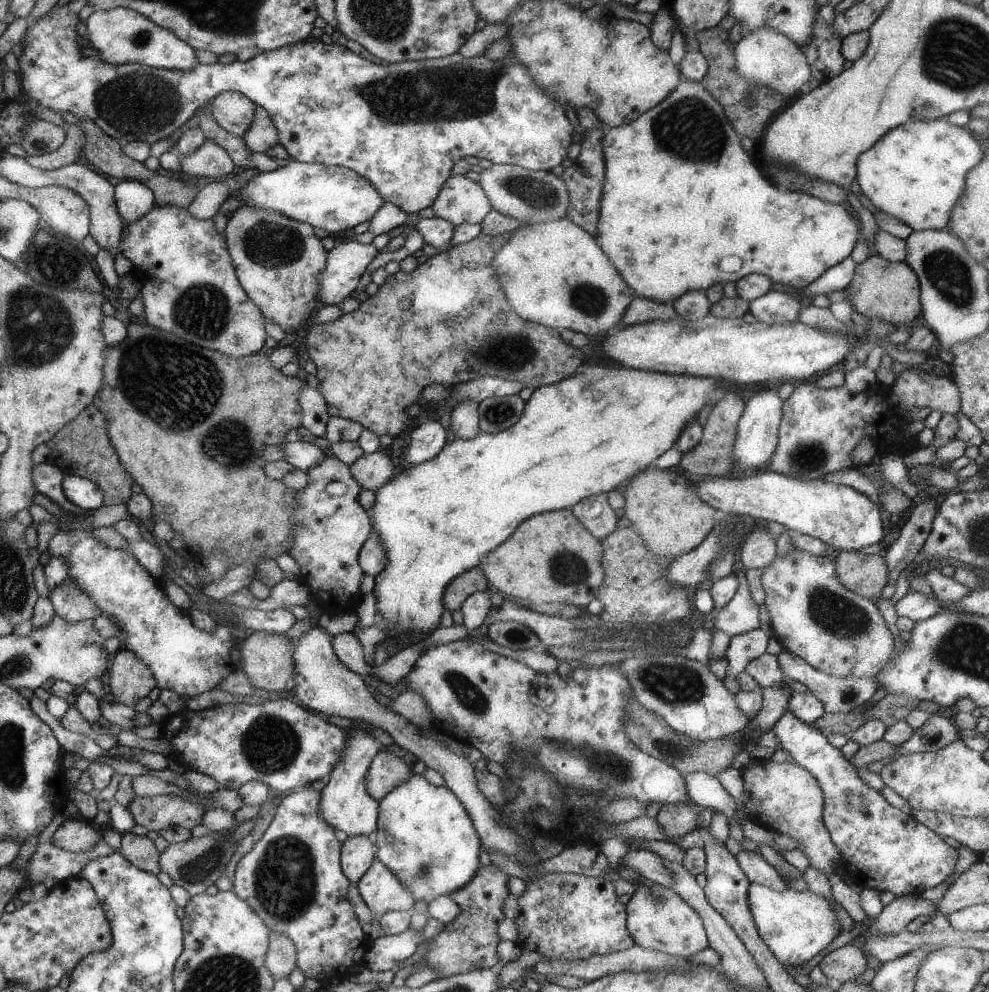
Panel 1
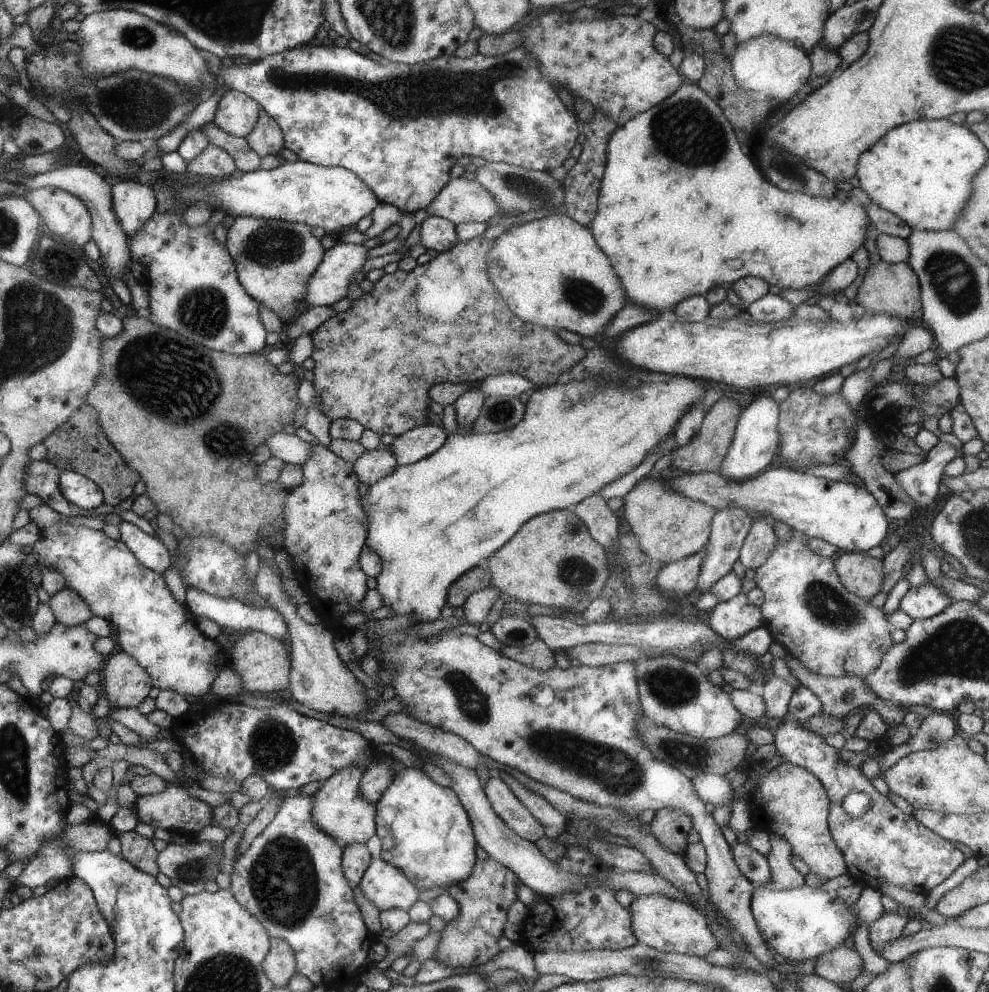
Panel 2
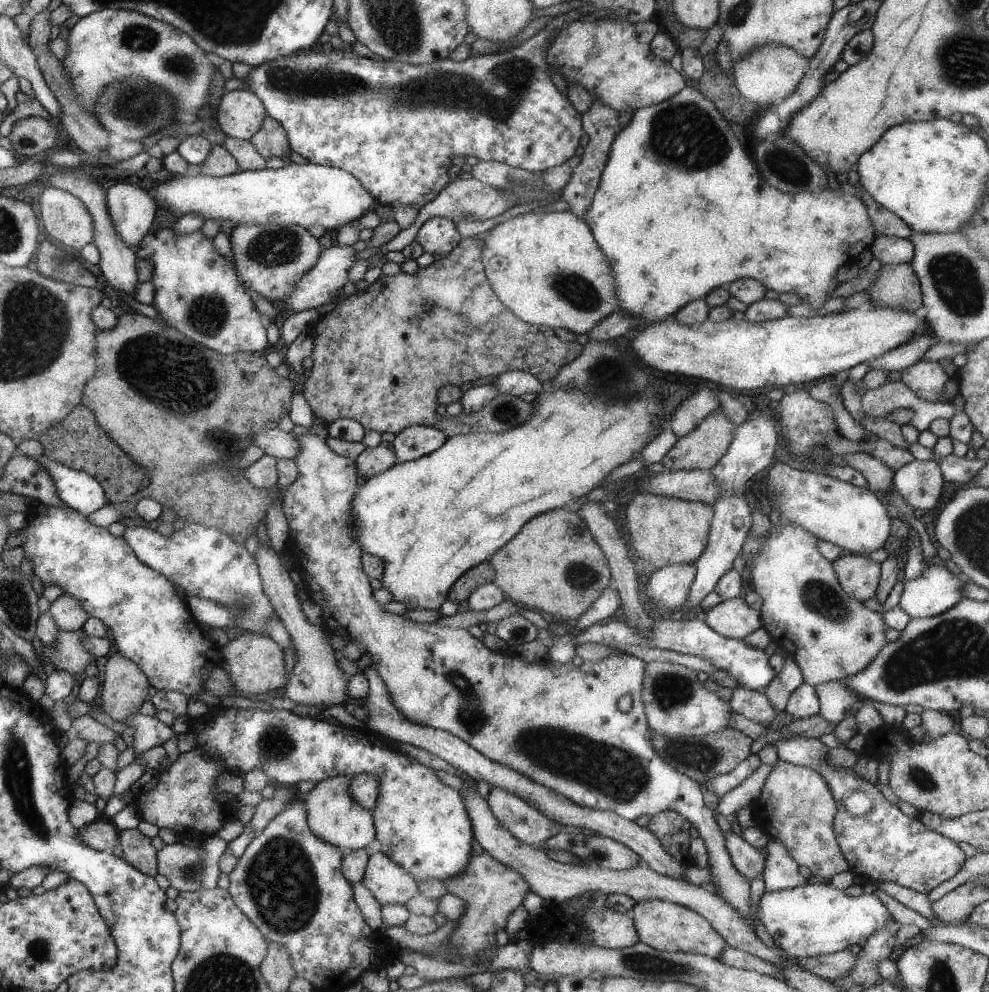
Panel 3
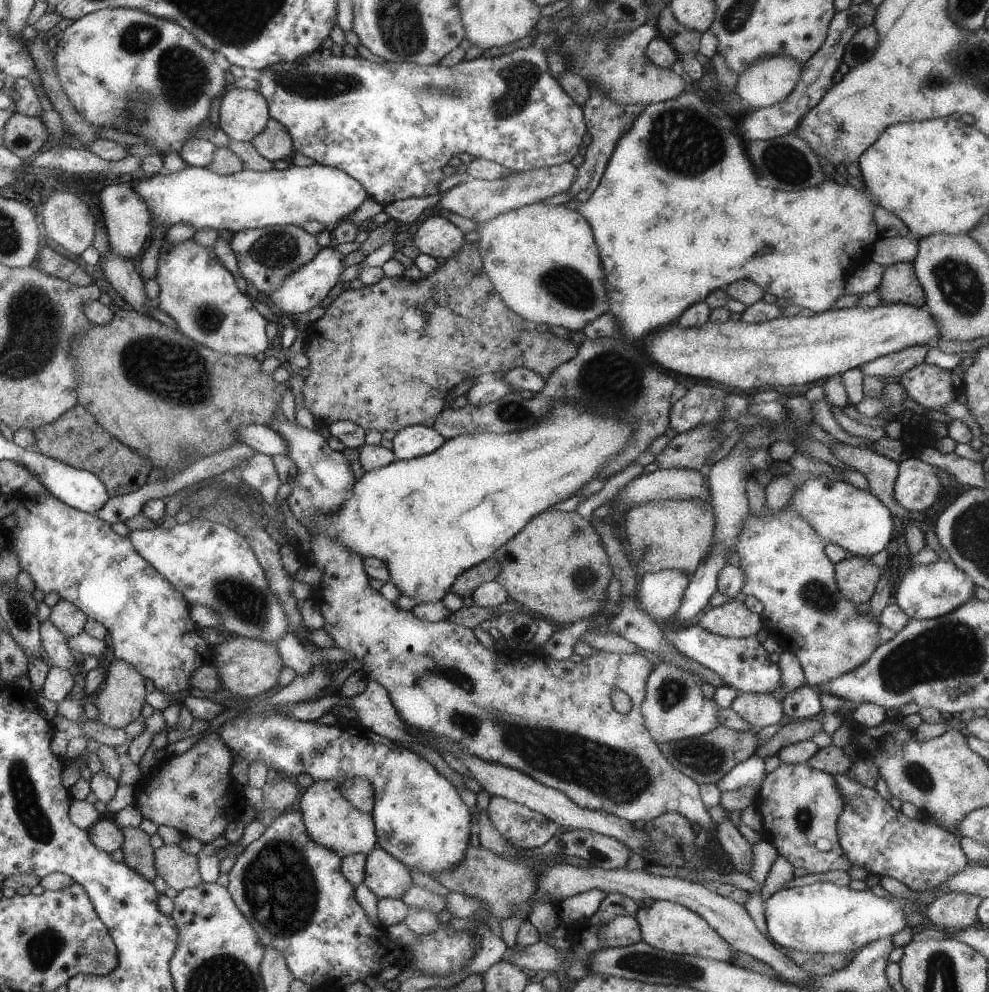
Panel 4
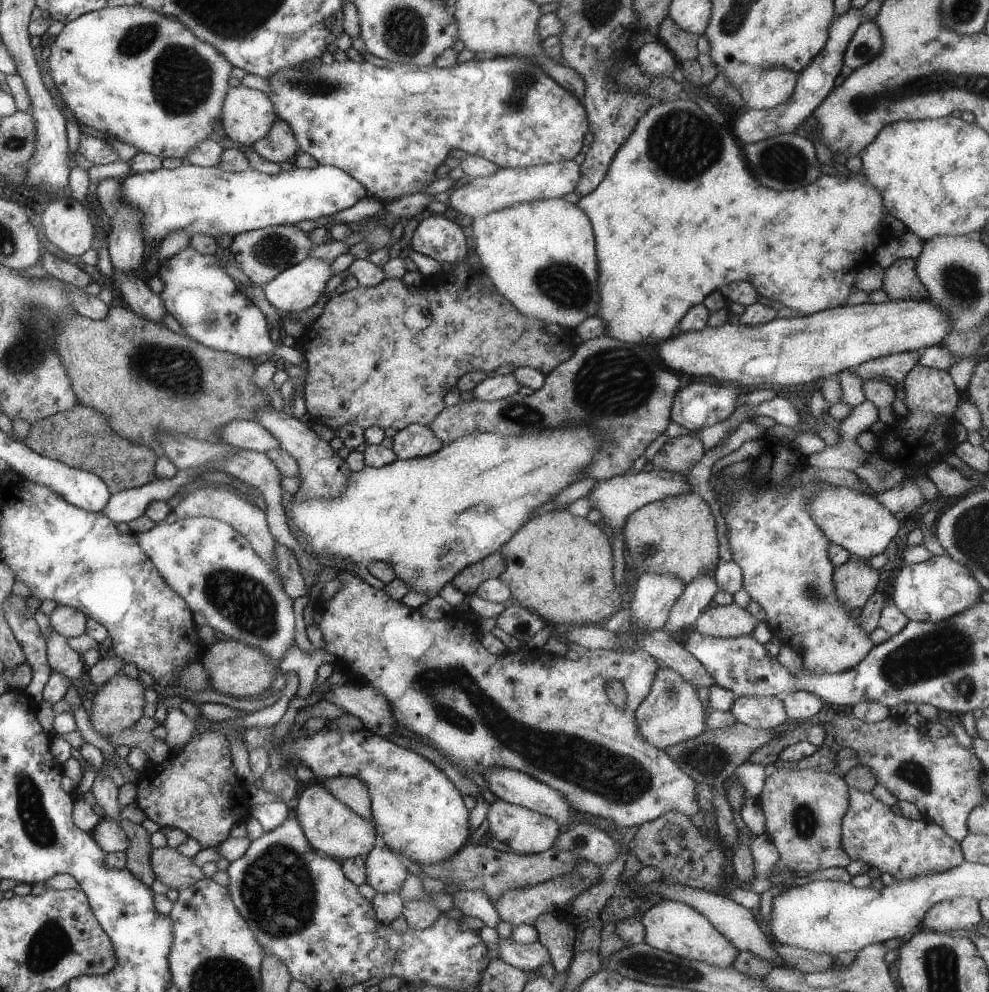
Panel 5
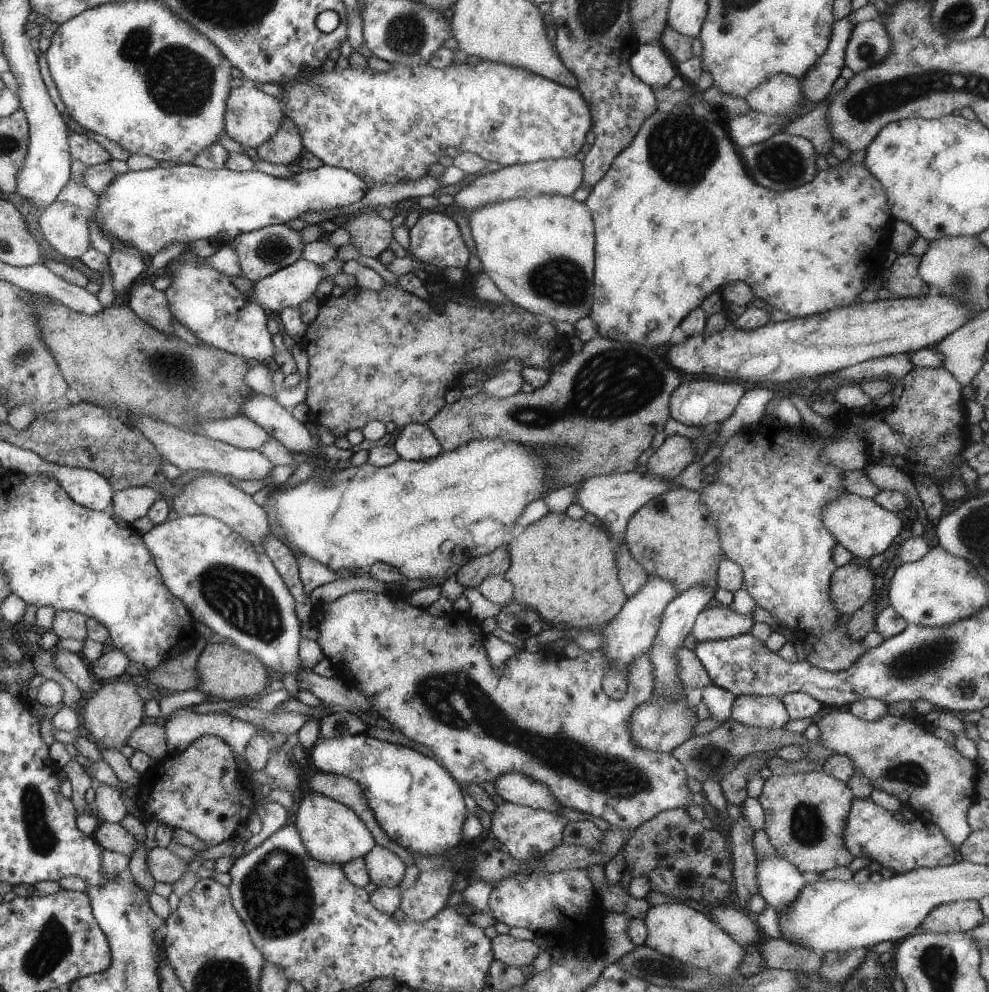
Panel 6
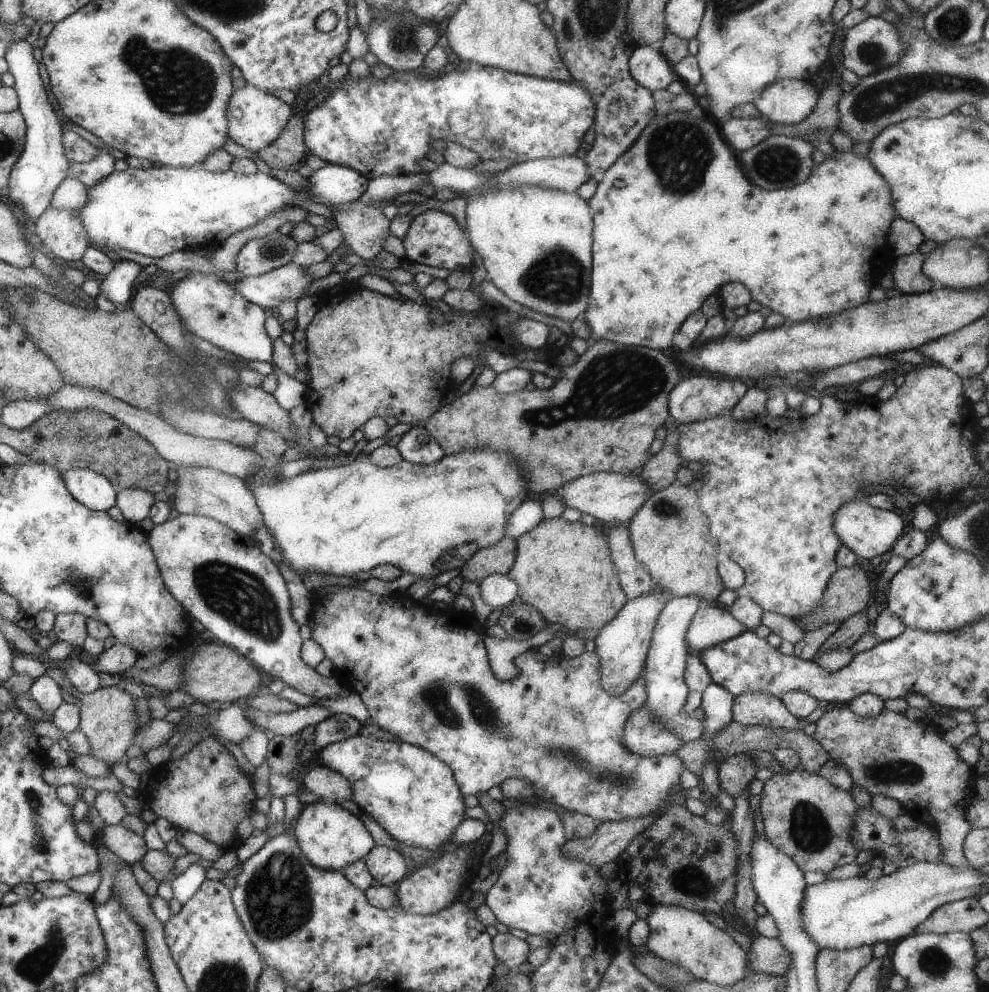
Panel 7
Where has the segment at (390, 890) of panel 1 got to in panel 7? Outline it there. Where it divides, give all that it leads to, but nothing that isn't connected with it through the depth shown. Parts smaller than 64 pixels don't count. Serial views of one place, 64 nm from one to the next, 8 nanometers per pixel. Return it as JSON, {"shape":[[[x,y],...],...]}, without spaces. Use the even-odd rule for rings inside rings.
{"shape":[[[375,846],[365,858],[363,858],[371,870],[371,876],[381,884],[381,886],[391,886],[395,888],[405,876],[405,856],[399,850],[387,848],[387,846]]]}

